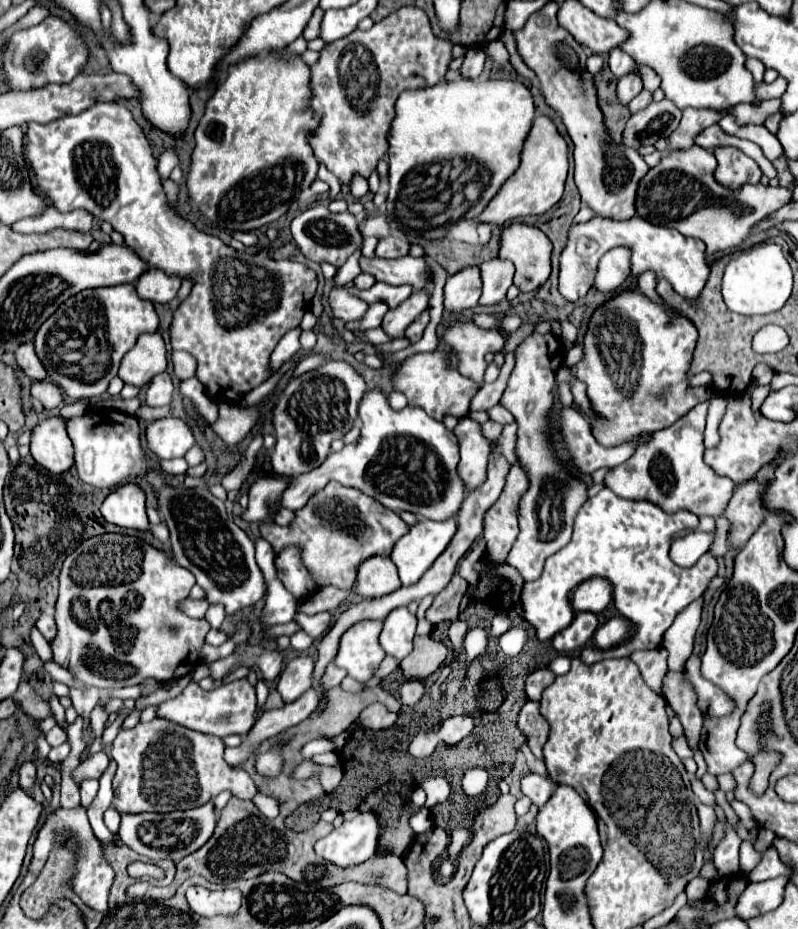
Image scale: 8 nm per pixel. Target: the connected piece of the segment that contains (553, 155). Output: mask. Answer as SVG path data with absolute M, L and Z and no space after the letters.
M540 114L536 116L532 130L524 142L520 168L514 172L514 176L510 176L504 182L496 198L486 206L486 210L478 216L478 220L490 224L504 224L514 218L548 212L562 198L566 174L568 174L568 144L564 136L558 132L552 118Z

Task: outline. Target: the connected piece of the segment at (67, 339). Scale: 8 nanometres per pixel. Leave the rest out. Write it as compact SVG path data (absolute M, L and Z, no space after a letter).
M118 284L110 288L82 290L80 294L72 296L38 328L34 346L36 346L38 358L48 370L48 378L66 396L70 396L72 400L90 400L106 392L110 380L118 374L124 354L132 350L132 346L136 344L136 338L144 332L156 332L156 330L158 330L158 314L154 310L154 304L148 300L142 300L136 294L136 288L132 284Z

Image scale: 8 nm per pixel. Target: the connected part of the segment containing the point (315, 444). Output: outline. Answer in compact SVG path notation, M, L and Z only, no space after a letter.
M330 360L310 372L288 382L278 394L272 410L272 426L276 446L272 454L272 468L280 476L294 478L320 466L334 438L342 438L358 418L358 404L366 392L366 382L348 362Z

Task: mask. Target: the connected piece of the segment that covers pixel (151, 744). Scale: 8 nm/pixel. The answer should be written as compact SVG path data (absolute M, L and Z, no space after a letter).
M154 718L152 722L136 724L132 730L120 730L112 746L112 756L118 762L112 782L112 808L118 814L190 810L206 804L222 790L232 790L240 796L248 794L248 800L256 794L256 784L250 774L242 768L234 770L224 762L224 742L218 736L208 736Z

